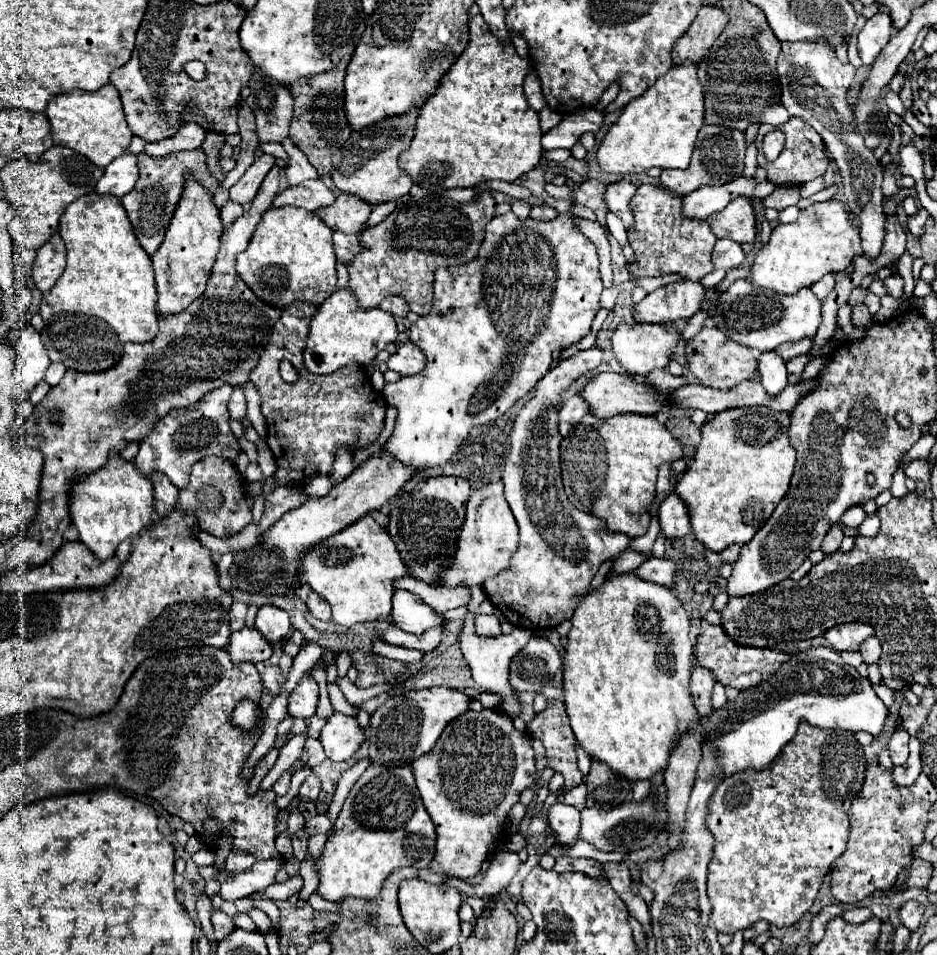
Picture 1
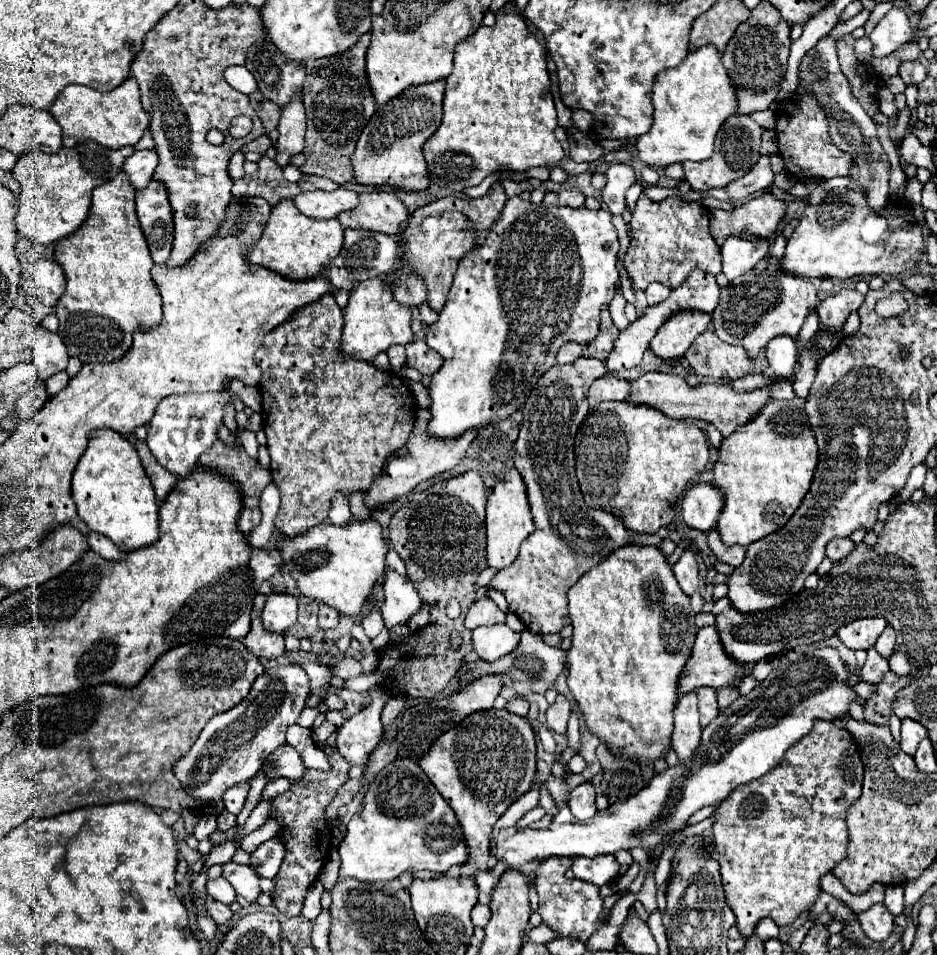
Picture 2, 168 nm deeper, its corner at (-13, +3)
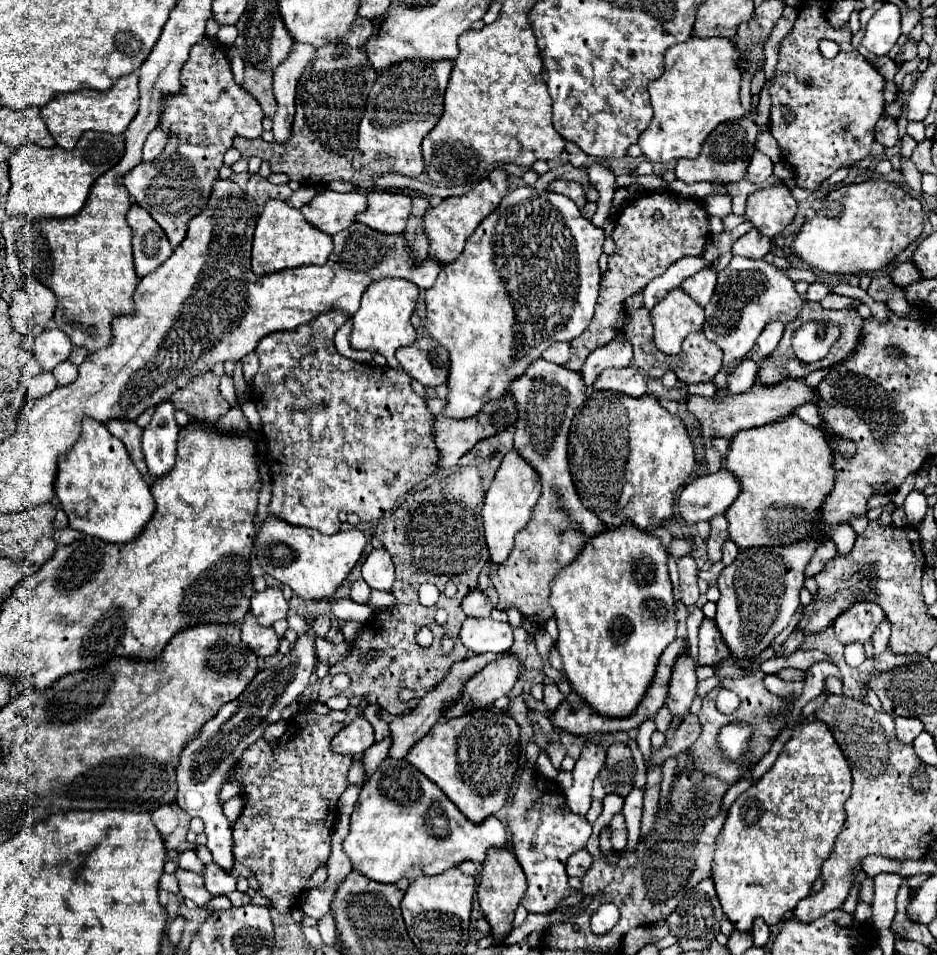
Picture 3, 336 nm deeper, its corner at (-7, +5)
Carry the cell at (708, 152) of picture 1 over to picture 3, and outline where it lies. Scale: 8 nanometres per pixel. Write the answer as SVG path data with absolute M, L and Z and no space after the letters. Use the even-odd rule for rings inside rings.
M736 118L736 120L722 122L706 138L702 154L696 160L678 160L674 172L676 172L678 180L682 180L686 184L696 184L696 182L714 180L714 178L720 178L726 182L738 182L746 174L756 136L758 136L758 128L750 118Z

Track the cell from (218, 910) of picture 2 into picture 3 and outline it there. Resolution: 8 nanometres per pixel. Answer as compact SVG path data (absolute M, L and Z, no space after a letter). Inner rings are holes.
M176 870L176 878L180 884L180 894L192 902L196 902L198 906L206 906L212 900L212 894L208 894L204 880L194 874L194 872L186 872L186 870Z

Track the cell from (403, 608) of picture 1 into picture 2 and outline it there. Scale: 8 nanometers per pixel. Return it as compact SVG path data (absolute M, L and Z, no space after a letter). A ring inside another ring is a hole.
M386 568L386 576L382 582L384 588L384 604L382 604L382 618L386 628L394 628L404 624L414 612L420 610L422 600L414 586L410 584L408 576L402 576L390 568Z

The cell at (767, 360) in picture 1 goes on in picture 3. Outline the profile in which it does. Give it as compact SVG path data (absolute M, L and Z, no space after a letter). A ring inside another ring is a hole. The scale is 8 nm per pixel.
M772 322L772 326L768 326L768 330L764 330L764 334L760 334L756 344L762 352L762 358L768 358L776 350L782 334L784 334L784 326L780 326L780 322Z

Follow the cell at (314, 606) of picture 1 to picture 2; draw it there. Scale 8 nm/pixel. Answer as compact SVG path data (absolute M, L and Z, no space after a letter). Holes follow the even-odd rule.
M320 604L320 612L318 612L318 622L322 630L330 630L336 628L338 624L338 612L326 604Z

